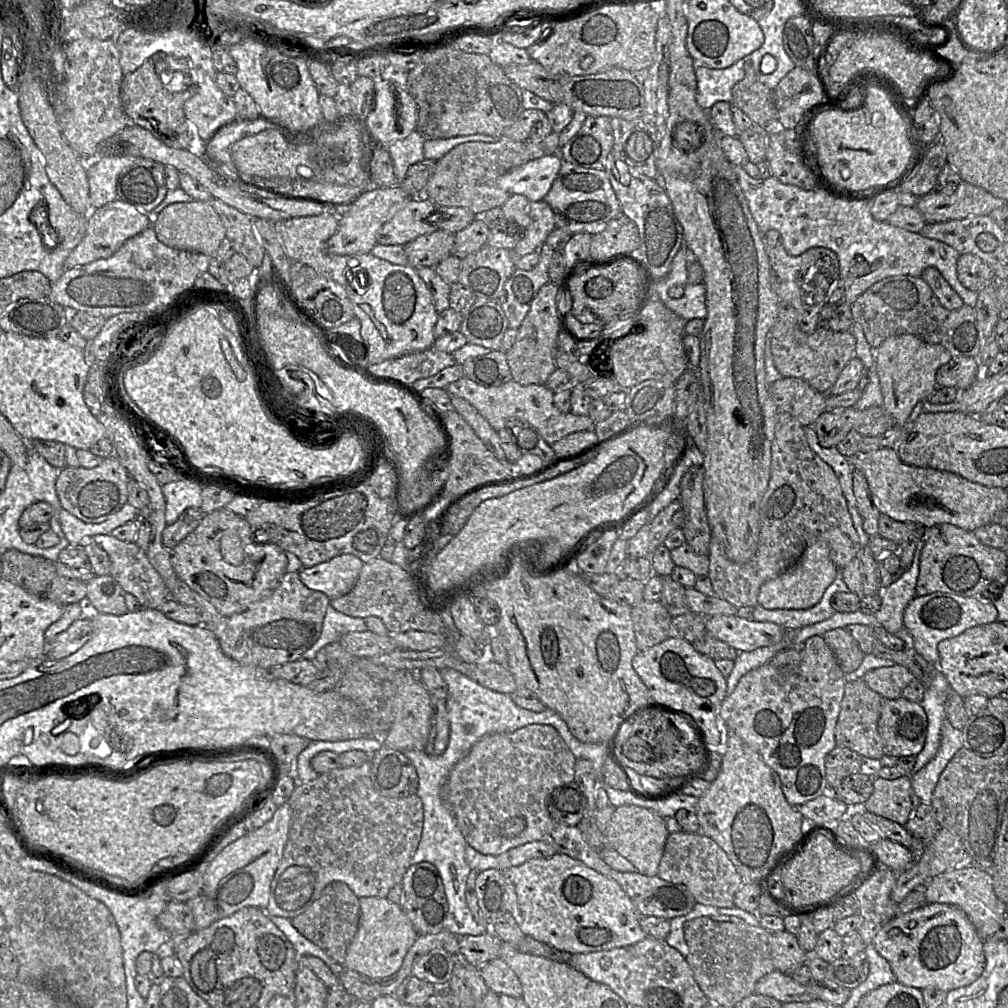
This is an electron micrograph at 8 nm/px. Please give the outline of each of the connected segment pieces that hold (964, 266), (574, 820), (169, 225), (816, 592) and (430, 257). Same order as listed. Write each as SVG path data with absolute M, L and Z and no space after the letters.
M960 254L957 275L961 284L974 292L981 292L995 279L994 271L981 258L973 254Z
M574 781L557 787L547 797L551 817L566 826L577 826L585 807L586 798Z
M203 201L170 204L158 214L151 227L157 239L166 246L208 256L215 256L219 245L225 239L225 228L221 219L212 206Z
M817 540L808 546L798 561L783 574L765 582L758 594L758 605L769 609L808 609L817 604L841 571L830 558L829 546Z
M437 229L421 235L405 245L408 265L412 267L435 267L452 252L455 234Z

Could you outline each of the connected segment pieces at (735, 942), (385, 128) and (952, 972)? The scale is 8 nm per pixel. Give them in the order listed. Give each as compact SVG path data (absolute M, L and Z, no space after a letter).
M704 916L686 922L683 931L688 946L685 959L694 978L703 993L719 1005L734 1007L754 993L758 980L775 970L770 953L770 932L751 926L741 918Z
M375 80L375 96L375 108L367 116L369 128L376 137L387 144L399 140L400 102L395 82Z
M928 903L883 924L873 946L890 964L897 982L918 989L933 987L945 992L977 980L986 964L983 940L959 908Z

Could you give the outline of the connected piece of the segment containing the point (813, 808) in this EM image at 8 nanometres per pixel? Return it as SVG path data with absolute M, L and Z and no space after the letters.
M821 795L795 807L804 818L813 820L813 824L836 824L847 810L847 805L835 797Z

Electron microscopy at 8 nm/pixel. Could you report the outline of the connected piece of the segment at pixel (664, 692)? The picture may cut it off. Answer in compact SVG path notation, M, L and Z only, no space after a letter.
M668 637L647 650L638 651L632 667L647 687L651 700L687 712L703 731L708 749L726 752L729 732L719 713L726 698L727 682L712 658L697 652L686 640Z

